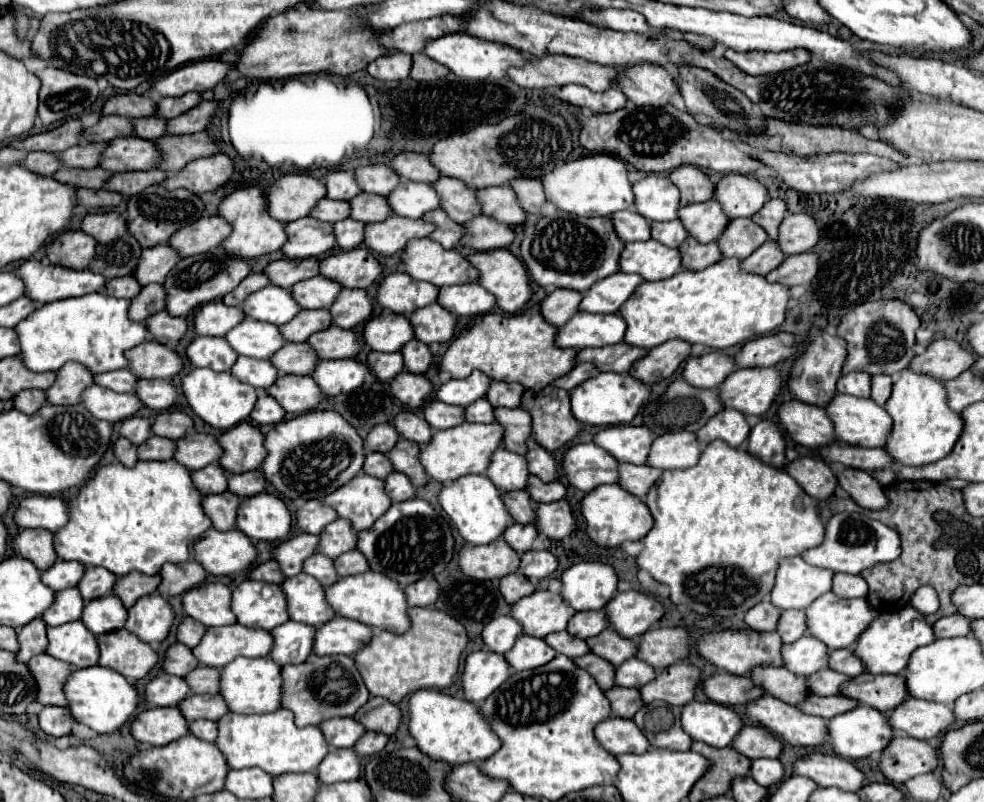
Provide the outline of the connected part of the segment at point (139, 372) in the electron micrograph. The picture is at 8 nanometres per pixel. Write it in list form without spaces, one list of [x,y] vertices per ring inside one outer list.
[[[143,341],[125,351],[125,357],[129,361],[129,371],[137,379],[171,379],[181,371],[177,353],[157,341]]]

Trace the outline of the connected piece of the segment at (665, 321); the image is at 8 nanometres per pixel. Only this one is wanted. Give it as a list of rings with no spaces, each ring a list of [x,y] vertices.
[[[719,259],[703,271],[681,271],[661,283],[643,281],[619,309],[627,323],[623,341],[641,349],[653,349],[669,339],[727,349],[775,331],[787,313],[789,287],[743,273],[739,263],[739,259]]]

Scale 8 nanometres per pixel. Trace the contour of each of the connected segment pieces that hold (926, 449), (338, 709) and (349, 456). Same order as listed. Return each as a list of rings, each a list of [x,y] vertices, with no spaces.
[[[909,369],[901,371],[901,377],[895,381],[893,393],[883,409],[893,419],[893,429],[889,431],[885,451],[897,465],[903,467],[923,467],[943,459],[945,455],[949,455],[955,439],[963,431],[961,415],[949,411],[949,407],[945,405],[943,383],[929,375],[917,375]]]
[[[309,655],[305,663],[285,665],[281,669],[283,677],[283,699],[281,707],[295,713],[297,727],[319,725],[325,719],[333,717],[353,717],[359,707],[369,699],[369,691],[361,681],[361,675],[349,655]]]
[[[309,411],[299,417],[293,417],[289,421],[277,423],[267,435],[265,435],[265,449],[267,457],[261,465],[265,479],[287,499],[323,499],[337,487],[343,487],[349,479],[353,479],[361,467],[363,467],[363,439],[357,435],[357,431],[335,411]]]

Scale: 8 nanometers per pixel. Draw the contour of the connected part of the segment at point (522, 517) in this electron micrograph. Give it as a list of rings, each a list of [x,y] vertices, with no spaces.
[[[525,489],[505,493],[503,503],[505,503],[509,515],[513,517],[513,521],[517,521],[521,525],[535,523],[535,503],[529,499],[529,493]]]

